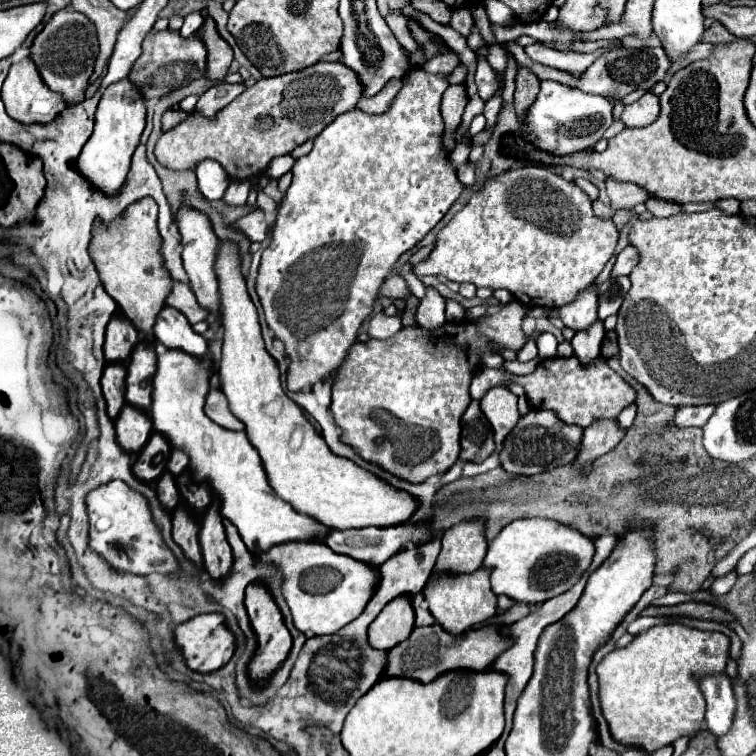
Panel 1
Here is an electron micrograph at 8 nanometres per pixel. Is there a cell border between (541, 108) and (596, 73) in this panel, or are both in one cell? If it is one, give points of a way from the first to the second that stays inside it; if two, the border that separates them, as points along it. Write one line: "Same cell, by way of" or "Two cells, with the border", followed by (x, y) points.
Two cells, with the border (541, 80), (553, 80), (567, 85), (567, 87), (579, 89), (586, 93), (603, 95), (608, 97), (608, 99), (615, 100)

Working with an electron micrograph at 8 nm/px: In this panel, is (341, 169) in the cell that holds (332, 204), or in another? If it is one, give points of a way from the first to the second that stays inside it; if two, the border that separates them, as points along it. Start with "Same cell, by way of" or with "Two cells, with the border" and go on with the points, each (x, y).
Same cell, by way of (334, 185)

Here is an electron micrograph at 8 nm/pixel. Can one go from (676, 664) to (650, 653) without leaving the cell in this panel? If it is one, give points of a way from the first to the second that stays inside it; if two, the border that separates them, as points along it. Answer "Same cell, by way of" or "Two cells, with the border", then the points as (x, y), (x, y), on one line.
Same cell, by way of (667, 655)

